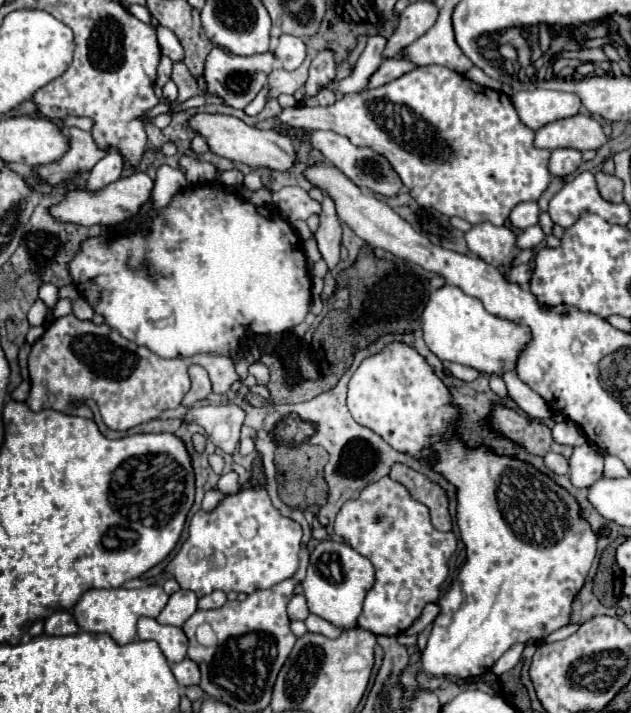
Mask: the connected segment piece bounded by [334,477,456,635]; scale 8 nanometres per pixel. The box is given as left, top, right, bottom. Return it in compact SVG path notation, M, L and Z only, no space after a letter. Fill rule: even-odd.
M390 477L368 485L358 499L344 503L338 511L334 533L368 557L376 569L376 583L364 599L358 627L376 635L398 635L418 619L426 603L438 601L440 585L448 575L448 561L456 551L456 537L434 529L428 507L414 501L404 485Z

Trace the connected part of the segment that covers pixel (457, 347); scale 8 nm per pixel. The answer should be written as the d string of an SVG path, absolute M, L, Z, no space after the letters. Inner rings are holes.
M444 285L430 295L422 313L422 331L428 349L442 361L460 363L488 375L502 375L516 369L516 359L520 351L524 351L524 343L532 339L528 327L508 323L508 319L488 313L480 299L466 295L454 285Z

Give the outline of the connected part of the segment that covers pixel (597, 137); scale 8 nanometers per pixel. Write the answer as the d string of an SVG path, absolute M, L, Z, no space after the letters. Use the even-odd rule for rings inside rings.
M574 115L548 123L536 131L536 147L540 149L576 149L576 151L598 151L606 143L602 125L590 115Z

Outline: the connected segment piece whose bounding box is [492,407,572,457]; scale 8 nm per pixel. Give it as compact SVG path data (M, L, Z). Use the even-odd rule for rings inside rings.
M496 407L492 413L492 427L506 435L508 439L516 441L518 445L526 447L534 455L546 455L550 451L562 453L564 457L572 455L572 447L558 445L552 439L550 429L542 421L534 421L532 417L518 415L514 409Z

